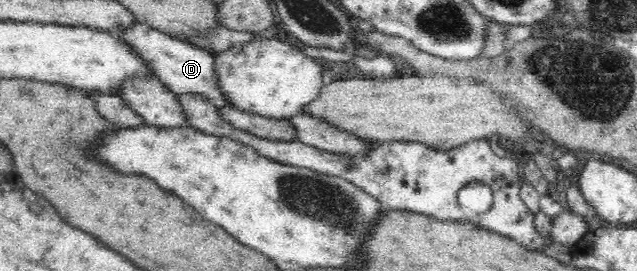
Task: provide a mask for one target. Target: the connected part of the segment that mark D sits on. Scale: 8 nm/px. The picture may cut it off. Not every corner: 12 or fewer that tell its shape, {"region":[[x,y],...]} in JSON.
{"region":[[142,22],[125,38],[173,93],[234,107],[211,51]]}

